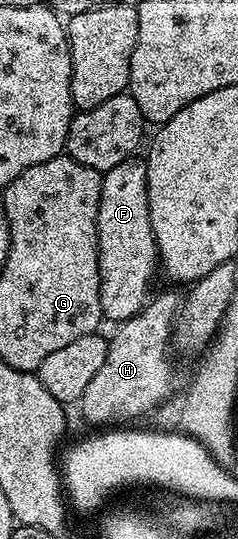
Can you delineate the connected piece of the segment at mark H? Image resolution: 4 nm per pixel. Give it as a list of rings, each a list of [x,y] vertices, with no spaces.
[[[163,292],[157,296],[148,299],[145,307],[136,316],[122,321],[116,327],[119,329],[116,330],[115,337],[110,337],[105,354],[105,366],[97,370],[89,386],[85,386],[85,394],[77,402],[77,408],[83,411],[83,416],[89,423],[101,424],[97,426],[115,426],[120,422],[129,422],[133,416],[143,416],[150,408],[155,408],[162,400],[170,398],[171,391],[175,388],[175,372],[171,369],[172,353],[169,351],[169,345],[173,321],[179,311],[181,300],[178,295],[175,297],[171,292]]]

